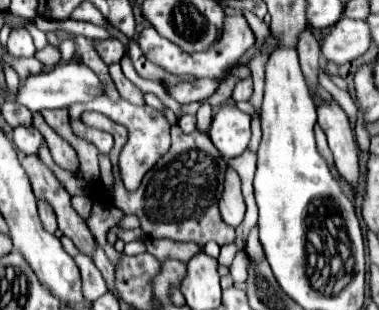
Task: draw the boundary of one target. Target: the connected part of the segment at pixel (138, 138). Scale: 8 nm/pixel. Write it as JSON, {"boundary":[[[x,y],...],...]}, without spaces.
{"boundary":[[[107,95],[103,97],[97,97],[95,101],[91,103],[85,103],[85,105],[73,105],[69,109],[69,115],[81,115],[83,111],[99,111],[103,115],[107,115],[109,119],[113,119],[115,123],[123,123],[127,129],[129,129],[129,137],[127,137],[127,145],[121,149],[121,155],[119,155],[119,175],[121,175],[121,181],[125,187],[139,187],[141,179],[145,177],[145,173],[161,159],[161,155],[165,155],[165,151],[169,151],[171,147],[171,139],[169,139],[169,121],[165,119],[163,113],[159,113],[157,109],[153,107],[135,107],[131,105],[129,101],[119,101],[119,103],[111,103]]]}

